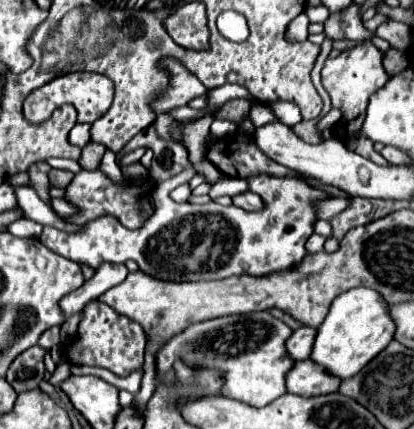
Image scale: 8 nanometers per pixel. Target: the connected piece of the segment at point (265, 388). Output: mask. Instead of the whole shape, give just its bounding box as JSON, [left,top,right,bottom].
[157,310,295,406]

